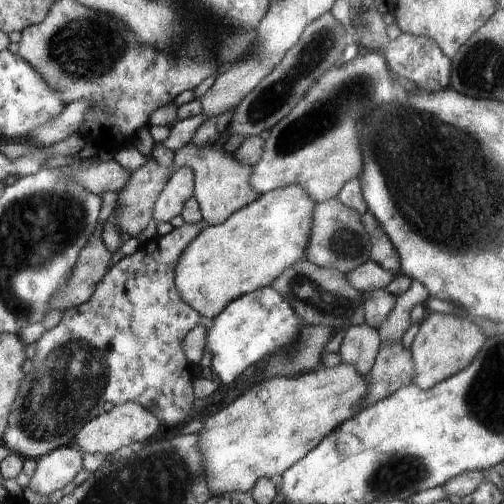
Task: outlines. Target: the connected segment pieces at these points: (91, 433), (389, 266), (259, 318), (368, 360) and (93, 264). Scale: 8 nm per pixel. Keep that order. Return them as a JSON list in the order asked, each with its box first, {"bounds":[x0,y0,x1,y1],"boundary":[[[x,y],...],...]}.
[{"bounds":[73,401,160,455],"boundary":[[[129,401],[114,407],[111,412],[100,412],[97,418],[80,431],[73,444],[80,446],[86,453],[108,455],[135,442],[148,442],[160,425],[152,411],[145,410],[140,403]]]},{"bounds":[360,212,401,275],"boundary":[[[370,212],[362,214],[360,218],[372,242],[369,261],[377,263],[392,275],[401,273],[399,255],[396,248],[390,243],[388,235],[385,234],[384,228]]]},{"bounds":[205,286,302,384],"boundary":[[[271,286],[254,290],[230,302],[213,320],[214,324],[206,332],[205,348],[212,357],[211,370],[218,376],[218,382],[225,384],[238,381],[246,369],[270,352],[286,348],[302,328],[300,316],[293,310],[292,304]]]},{"bounds":[338,323,381,376],"boundary":[[[363,323],[346,330],[338,354],[341,363],[356,367],[362,376],[366,376],[374,366],[381,346],[377,330]]]},{"bounds":[53,192,117,311],"boundary":[[[106,192],[102,194],[102,209],[99,214],[96,229],[89,241],[86,242],[84,248],[80,252],[78,262],[76,262],[76,268],[72,272],[72,278],[70,282],[61,290],[58,296],[53,298],[53,308],[66,311],[67,309],[84,305],[87,301],[90,301],[94,292],[96,292],[96,286],[104,280],[104,276],[108,272],[108,264],[110,264],[110,252],[104,248],[104,242],[102,242],[102,232],[104,232],[104,226],[111,216],[112,212],[117,208],[117,194],[112,192]]]}]

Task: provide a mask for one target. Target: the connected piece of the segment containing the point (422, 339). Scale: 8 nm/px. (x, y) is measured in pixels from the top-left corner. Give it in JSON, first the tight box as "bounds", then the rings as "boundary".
{"bounds":[409,311,488,390],"boundary":[[[459,311],[452,315],[429,312],[421,322],[420,330],[409,349],[416,372],[411,384],[421,390],[433,389],[435,385],[458,375],[474,361],[484,340],[488,339],[483,335],[482,329],[465,314]]]}

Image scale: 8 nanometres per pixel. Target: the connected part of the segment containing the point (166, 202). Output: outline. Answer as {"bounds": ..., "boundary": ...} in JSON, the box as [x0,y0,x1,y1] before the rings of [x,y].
{"bounds":[152,167,195,223],"boundary":[[[189,167],[174,171],[155,201],[152,219],[156,223],[169,222],[182,213],[184,204],[193,196],[195,177]]]}

